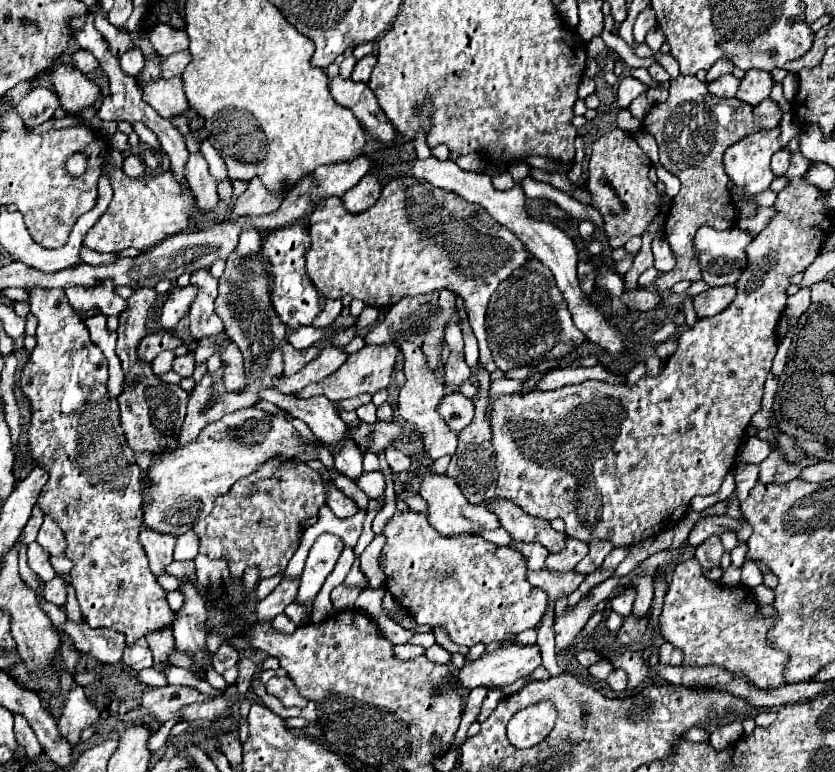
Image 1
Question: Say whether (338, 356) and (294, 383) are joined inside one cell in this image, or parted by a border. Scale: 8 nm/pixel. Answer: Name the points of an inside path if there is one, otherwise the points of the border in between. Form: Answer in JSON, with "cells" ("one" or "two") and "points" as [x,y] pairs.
{"cells":"one","points":[[313,377]]}

